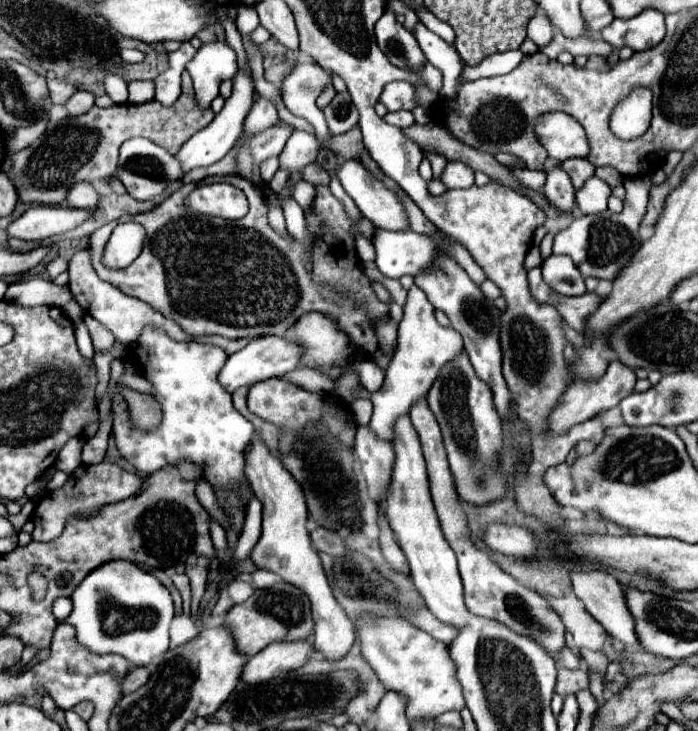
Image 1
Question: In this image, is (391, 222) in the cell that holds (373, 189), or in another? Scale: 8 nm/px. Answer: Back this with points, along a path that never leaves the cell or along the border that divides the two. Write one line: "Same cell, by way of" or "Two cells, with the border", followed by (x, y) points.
Same cell, by way of (379, 206)

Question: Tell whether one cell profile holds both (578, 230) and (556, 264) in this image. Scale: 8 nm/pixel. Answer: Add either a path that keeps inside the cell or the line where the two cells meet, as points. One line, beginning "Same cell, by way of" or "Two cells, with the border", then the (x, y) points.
Two cells, with the border (552, 254), (568, 255), (569, 257), (571, 257), (573, 263), (575, 263), (577, 269), (579, 269), (581, 275), (583, 275), (584, 278)

